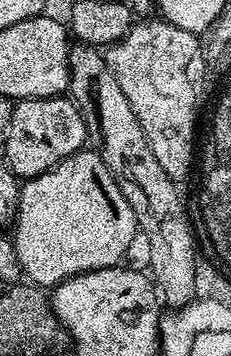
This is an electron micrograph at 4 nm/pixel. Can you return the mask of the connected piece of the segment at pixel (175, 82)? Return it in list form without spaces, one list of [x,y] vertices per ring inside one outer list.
[[[143,19],[140,23],[132,24],[131,30],[127,32],[119,41],[106,46],[105,56],[109,63],[109,71],[113,71],[113,79],[117,79],[117,84],[121,86],[121,91],[125,95],[125,99],[129,99],[129,107],[133,107],[133,115],[137,115],[137,123],[141,123],[141,131],[145,131],[145,139],[149,139],[149,147],[153,150],[153,156],[157,159],[157,163],[161,163],[161,171],[165,171],[165,175],[169,175],[169,179],[176,183],[183,183],[190,173],[193,173],[193,162],[197,157],[197,141],[195,145],[195,124],[199,121],[199,104],[203,101],[203,84],[207,81],[209,70],[207,64],[203,62],[203,47],[200,38],[196,34],[185,31],[181,27],[171,25],[169,22],[156,19],[156,21],[147,21],[151,19]]]

